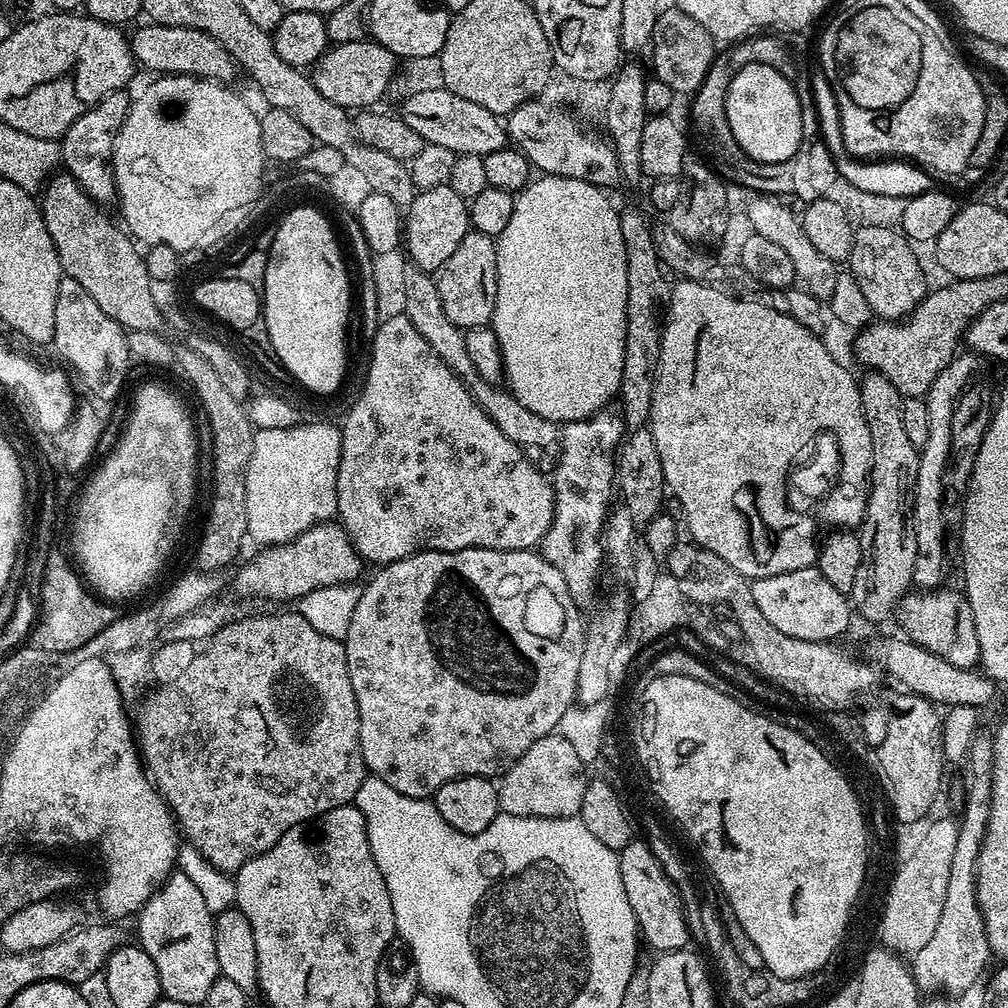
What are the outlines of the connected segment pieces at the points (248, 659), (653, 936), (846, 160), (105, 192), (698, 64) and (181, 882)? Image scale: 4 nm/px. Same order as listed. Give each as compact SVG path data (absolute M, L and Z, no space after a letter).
M299 611L280 612L277 616L248 616L245 620L236 620L225 623L218 629L213 636L208 637L197 646L191 640L169 639L169 644L164 644L160 649L151 655L150 658L150 680L156 689L148 696L148 701L140 708L140 718L136 720L138 727L138 751L146 765L146 771L153 784L156 785L161 796L169 808L172 809L173 817L178 825L179 831L186 837L187 843L193 844L207 860L214 865L218 870L222 870L227 874L235 874L235 872L246 862L250 862L250 858L254 858L258 854L262 854L266 850L270 850L270 846L274 846L274 842L278 842L278 838L282 838L282 834L286 834L286 830L290 830L299 824L307 824L309 820L314 820L316 817L326 814L330 810L334 810L343 804L351 804L356 799L358 794L358 786L362 786L366 775L364 759L362 758L362 750L360 749L360 715L358 714L358 702L354 694L354 686L350 686L350 674L348 673L348 663L346 662L346 650L343 643L334 638L325 636L314 630L313 626L300 615Z
M633 838L618 854L622 870L622 886L626 886L626 898L630 898L630 910L634 910L636 927L643 943L657 948L657 953L678 952L690 944L688 923L676 895L676 888L668 881L668 876L660 865L657 855L647 839Z
M816 70L812 76L812 96L816 99L816 112L820 115L820 132L822 134L820 136L825 147L828 148L831 163L841 177L845 176L848 184L858 186L858 190L866 190L868 194L890 194L905 198L917 196L933 187L931 180L933 177L915 162L909 162L903 158L880 158L875 162L865 162L863 159L849 156L846 146L842 142L840 111L836 105L836 96L823 71Z
M127 91L112 92L94 104L86 114L64 131L59 141L60 155L67 175L78 182L78 186L90 199L101 206L115 205L117 192L115 184L114 166L112 165L112 151L114 150L115 136L128 114L130 96Z
M669 6L661 11L654 26L651 52L655 79L666 82L672 93L692 94L702 86L712 61L718 55L718 44L706 30L706 26L702 26L702 22L694 22L694 18L690 18L690 14L686 14L681 8Z
M179 870L173 871L163 886L144 903L144 907L138 913L136 922L136 932L140 935L138 943L140 947L146 950L146 954L150 954L154 967L158 969L158 982L160 983L163 999L173 1000L174 1002L186 1002L189 1006L203 1005L205 998L210 994L210 986L214 986L214 982L217 976L220 975L220 971L218 970L218 954L214 954L214 914L206 906L206 901L202 898L201 892L190 883L190 878L186 878L186 874L182 874Z

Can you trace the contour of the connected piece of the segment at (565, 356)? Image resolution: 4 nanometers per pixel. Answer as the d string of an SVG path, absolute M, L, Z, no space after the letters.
M541 175L536 179L516 196L514 214L510 214L506 230L502 230L496 240L498 294L490 328L500 343L507 390L522 406L538 414L539 418L563 426L575 420L590 418L594 413L607 409L611 400L613 403L617 399L622 382L622 358L626 350L626 246L622 242L620 213L617 205L608 201L609 193L605 189L565 176Z

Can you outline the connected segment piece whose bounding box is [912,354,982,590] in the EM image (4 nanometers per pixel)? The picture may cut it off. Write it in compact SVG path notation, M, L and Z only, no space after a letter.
M976 354L957 355L934 378L928 395L923 397L926 411L930 414L930 435L926 438L926 446L919 449L918 482L914 486L914 506L912 507L912 521L914 522L914 542L916 543L916 557L914 558L913 585L920 590L935 590L941 587L940 575L944 572L944 536L946 529L942 510L944 509L944 491L942 490L942 474L948 467L948 451L950 450L950 428L952 426L952 408L961 392L968 387L976 367L982 363Z

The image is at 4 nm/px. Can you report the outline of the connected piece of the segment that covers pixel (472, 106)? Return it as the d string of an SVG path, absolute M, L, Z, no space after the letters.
M448 88L426 90L401 103L400 117L412 130L417 131L427 144L454 150L457 155L489 156L509 143L505 123L492 111L476 102L467 101Z

